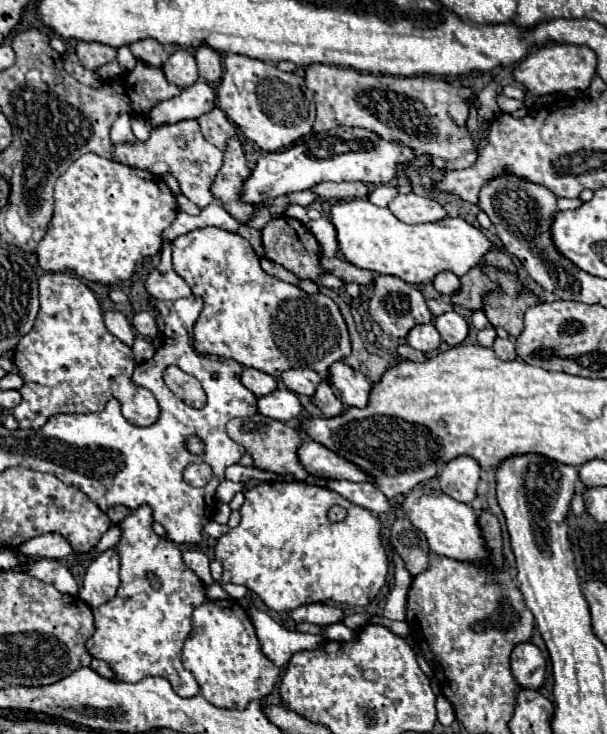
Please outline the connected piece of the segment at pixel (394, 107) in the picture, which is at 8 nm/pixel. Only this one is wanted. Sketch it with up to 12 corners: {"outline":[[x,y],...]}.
{"outline":[[307,66],[315,132],[339,124],[477,160],[469,88],[433,76]]}

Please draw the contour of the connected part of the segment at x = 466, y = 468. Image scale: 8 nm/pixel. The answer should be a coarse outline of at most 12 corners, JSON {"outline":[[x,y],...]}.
{"outline":[[453,458],[439,476],[441,490],[469,504],[477,496],[481,466]]}

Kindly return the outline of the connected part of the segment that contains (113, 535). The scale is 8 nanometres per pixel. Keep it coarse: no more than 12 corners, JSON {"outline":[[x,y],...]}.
{"outline":[[119,526],[103,534],[101,542],[93,548],[95,554],[113,548],[121,538]]}

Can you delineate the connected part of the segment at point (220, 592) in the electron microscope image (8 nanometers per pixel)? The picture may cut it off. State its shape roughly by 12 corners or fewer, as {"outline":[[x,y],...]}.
{"outline":[[203,584],[209,600],[223,600],[229,594],[221,584]]}

